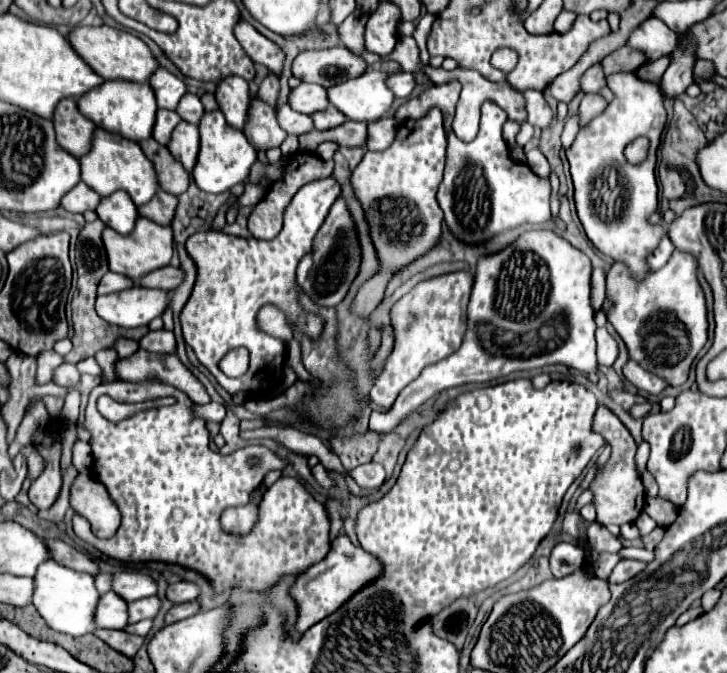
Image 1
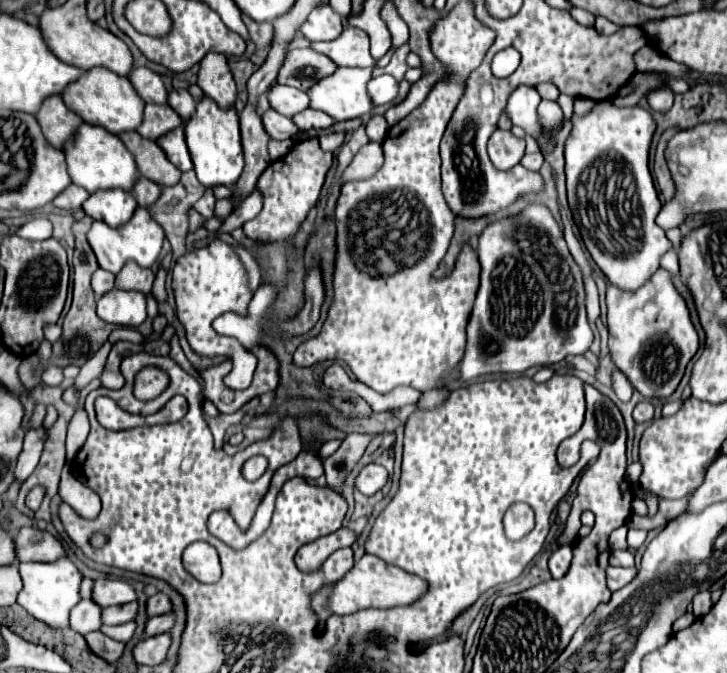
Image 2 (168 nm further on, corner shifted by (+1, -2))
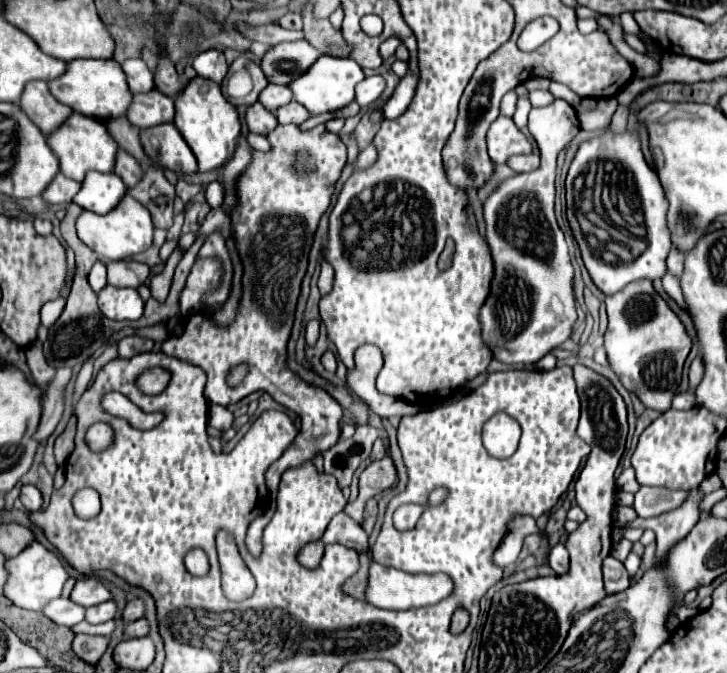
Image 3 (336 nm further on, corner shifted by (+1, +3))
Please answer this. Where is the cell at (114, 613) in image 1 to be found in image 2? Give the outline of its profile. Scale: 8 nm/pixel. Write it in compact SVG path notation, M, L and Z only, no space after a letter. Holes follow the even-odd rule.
M92 598L80 600L80 604L70 612L72 630L76 630L80 634L100 630L102 628L100 612L102 612L102 606L96 606L96 602L92 602Z

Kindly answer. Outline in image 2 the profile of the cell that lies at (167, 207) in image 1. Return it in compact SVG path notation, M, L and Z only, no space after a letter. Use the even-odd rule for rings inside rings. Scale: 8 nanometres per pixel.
M138 178L134 188L134 198L140 208L148 208L152 206L152 202L156 202L156 198L160 198L160 186L148 178Z

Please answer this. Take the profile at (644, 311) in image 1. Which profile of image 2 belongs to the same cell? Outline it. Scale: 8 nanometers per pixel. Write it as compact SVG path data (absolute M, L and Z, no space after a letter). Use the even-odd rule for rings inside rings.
M660 268L636 292L624 292L608 284L606 304L610 330L608 348L614 364L642 396L668 398L678 388L686 364L700 348L700 338L690 320L690 310L674 286L672 274Z

